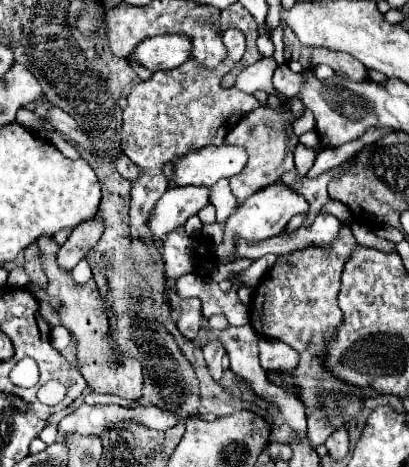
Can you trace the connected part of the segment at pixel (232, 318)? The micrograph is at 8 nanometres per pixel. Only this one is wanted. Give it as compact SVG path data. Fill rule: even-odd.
M182 275L176 279L176 295L180 297L198 297L202 301L202 313L204 317L212 315L226 315L230 325L246 325L250 323L248 307L242 305L236 297L236 291L242 287L242 283L232 285L228 293L222 293L218 289L218 283L202 277L202 275Z

